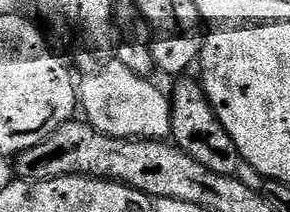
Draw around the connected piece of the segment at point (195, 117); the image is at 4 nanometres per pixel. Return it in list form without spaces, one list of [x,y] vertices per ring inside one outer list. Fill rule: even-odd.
[[[188,79],[177,80],[180,82],[173,89],[170,89],[170,100],[172,102],[171,140],[183,153],[190,155],[190,159],[198,159],[198,163],[202,163],[202,167],[210,167],[210,171],[218,171],[218,175],[226,175],[227,177],[239,174],[241,172],[239,169],[242,169],[242,162],[238,147],[234,147],[234,139],[230,139],[230,135],[226,135],[226,129],[222,127],[220,120],[214,115],[199,80],[184,80]]]

